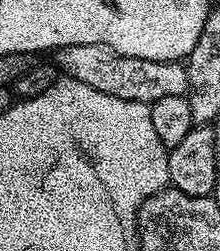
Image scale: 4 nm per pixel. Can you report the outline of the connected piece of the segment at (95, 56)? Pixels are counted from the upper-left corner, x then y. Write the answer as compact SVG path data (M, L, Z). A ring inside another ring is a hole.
M101 43L64 45L54 57L54 64L64 78L85 83L85 87L93 87L93 91L105 91L105 95L113 95L117 99L129 99L150 105L152 101L166 99L168 95L185 97L189 92L187 66L178 61L137 59L121 55L113 51L113 47L105 47Z

